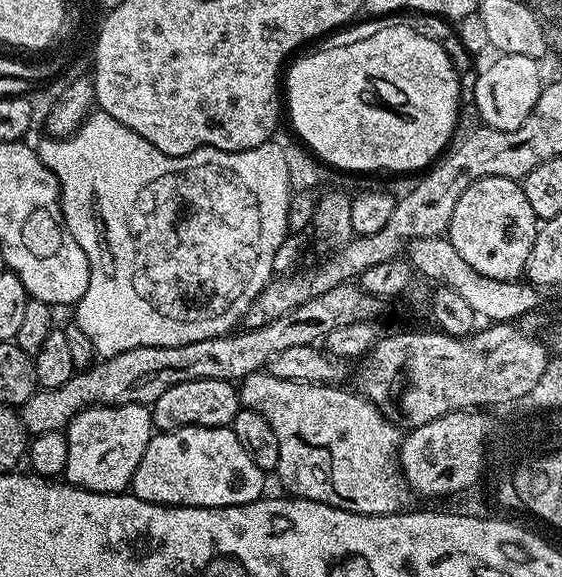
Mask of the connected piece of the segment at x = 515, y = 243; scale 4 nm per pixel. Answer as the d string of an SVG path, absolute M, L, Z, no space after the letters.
M482 178L461 192L446 237L473 272L493 276L493 280L513 282L526 271L540 225L540 219L535 217L529 200L525 200L522 185L516 179Z

